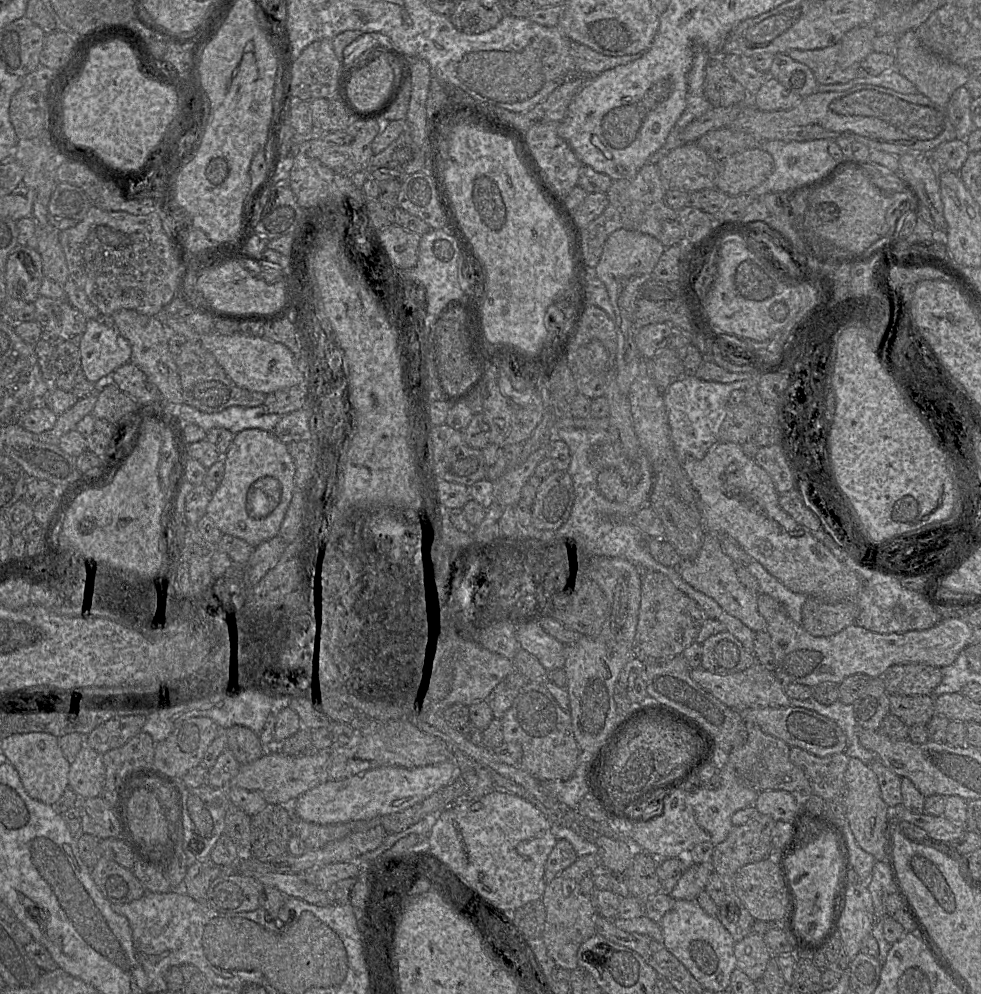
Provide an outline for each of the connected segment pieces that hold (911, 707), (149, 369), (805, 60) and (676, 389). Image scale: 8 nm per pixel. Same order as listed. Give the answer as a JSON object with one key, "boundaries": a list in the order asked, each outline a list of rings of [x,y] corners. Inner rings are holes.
{"boundaries":[[[[889,695],[890,713],[906,726],[926,725],[936,714],[932,695],[901,696]]],[[[121,309],[106,320],[129,342],[131,346],[130,362],[140,368],[158,388],[166,406],[177,407],[183,404],[178,368],[175,357],[168,346],[170,331],[165,325],[165,319],[162,316],[149,316],[135,310]]],[[[858,26],[848,31],[832,46],[814,49],[793,49],[787,54],[800,63],[808,66],[814,73],[818,84],[847,83],[858,77],[858,70],[862,61],[873,52],[873,43],[878,33],[871,26]]],[[[685,374],[663,392],[671,440],[682,466],[687,457],[704,458],[708,450],[720,441],[720,421],[728,409],[730,394],[739,389],[746,391],[753,384],[756,384],[756,380],[721,383],[700,379],[695,374]]]]}

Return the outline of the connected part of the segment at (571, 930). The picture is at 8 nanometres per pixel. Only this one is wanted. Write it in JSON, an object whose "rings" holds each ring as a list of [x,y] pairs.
{"rings":[[[596,854],[578,857],[573,864],[547,883],[541,898],[546,910],[546,920],[541,938],[555,965],[569,971],[579,967],[577,952],[580,945],[596,934],[595,917],[597,911],[591,896],[581,892],[580,883],[584,876],[591,873],[599,864],[599,857]]]}

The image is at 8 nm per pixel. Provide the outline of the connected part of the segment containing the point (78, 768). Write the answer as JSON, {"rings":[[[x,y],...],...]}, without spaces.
{"rings":[[[84,745],[70,764],[68,786],[80,799],[101,795],[105,780],[102,754]]]}

